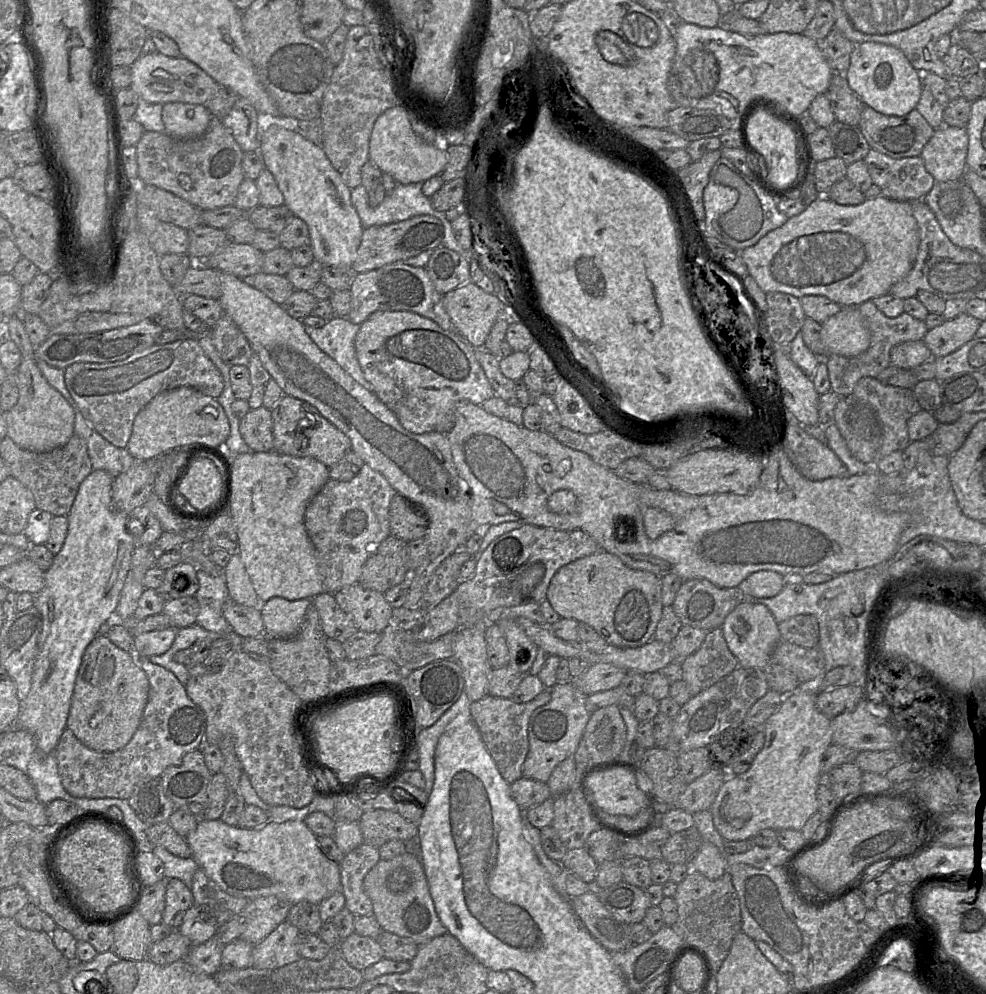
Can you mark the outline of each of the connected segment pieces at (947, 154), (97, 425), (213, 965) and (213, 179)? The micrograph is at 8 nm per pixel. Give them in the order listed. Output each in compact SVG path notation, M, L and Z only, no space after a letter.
M941 126L926 143L921 158L936 181L957 181L967 169L969 136L966 128Z
M196 339L154 344L122 361L74 363L64 369L64 380L85 420L103 438L119 448L127 447L136 415L157 394L189 386L217 399L223 390L221 373Z
M215 936L205 943L193 945L185 960L193 970L214 976L221 969L224 946Z
M211 118L206 132L189 140L177 139L167 132L144 131L136 144L138 183L152 185L173 193L199 210L212 210L234 205L238 188L245 179L242 169L243 151L231 132L223 125L222 119Z

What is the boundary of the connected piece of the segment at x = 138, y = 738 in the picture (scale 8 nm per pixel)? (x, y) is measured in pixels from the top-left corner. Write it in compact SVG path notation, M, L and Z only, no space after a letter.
M136 656L136 661L146 673L149 681L148 700L138 728L130 741L114 752L95 751L85 746L74 733L65 728L54 751L58 771L65 790L78 798L119 798L128 800L135 785L142 779L160 778L170 765L177 765L189 751L201 749L205 742L206 717L203 710L187 695L185 686L169 670L152 663L145 656Z

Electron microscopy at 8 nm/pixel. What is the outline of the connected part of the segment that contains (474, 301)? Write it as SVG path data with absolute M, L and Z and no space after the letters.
M471 281L443 295L443 306L456 327L456 332L474 348L484 348L493 324L505 315L500 296L483 291Z

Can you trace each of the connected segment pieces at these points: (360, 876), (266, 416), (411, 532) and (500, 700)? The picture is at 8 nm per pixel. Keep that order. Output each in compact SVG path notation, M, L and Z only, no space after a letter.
M362 843L339 863L345 907L354 916L373 915L372 902L364 891L363 881L380 859L378 848Z
M263 406L250 409L240 419L239 430L241 437L252 451L273 450L273 421L270 409Z
M396 494L389 507L389 524L390 536L410 542L425 536L429 519L423 507Z
M545 689L526 703L516 703L511 698L486 695L470 704L472 720L481 734L485 747L501 776L509 784L522 777L522 765L529 750L528 725L530 716L534 710L547 704L550 699L551 692L549 689Z

